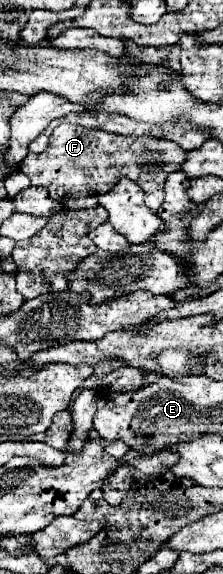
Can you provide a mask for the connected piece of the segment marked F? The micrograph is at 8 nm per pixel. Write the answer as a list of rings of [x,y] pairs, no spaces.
[[[60,123],[50,135],[48,149],[44,153],[28,153],[20,163],[20,171],[30,177],[32,185],[48,189],[48,195],[58,203],[70,197],[108,193],[122,177],[128,177],[140,185],[146,193],[146,205],[156,211],[164,199],[166,175],[178,171],[184,157],[186,151],[166,139],[124,137],[102,129]]]

